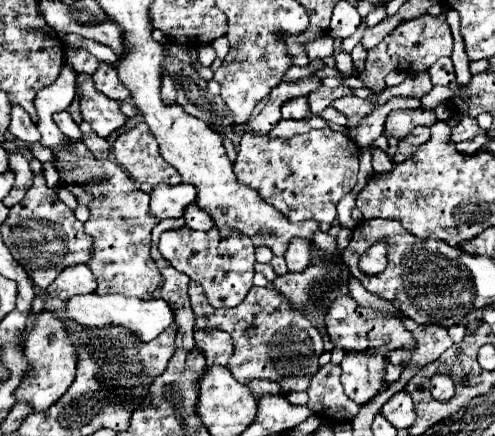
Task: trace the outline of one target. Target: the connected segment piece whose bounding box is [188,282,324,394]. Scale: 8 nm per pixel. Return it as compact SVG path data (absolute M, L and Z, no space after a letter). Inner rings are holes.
M190 282L188 294L196 316L194 330L220 328L232 336L234 356L230 358L228 368L238 382L246 384L254 378L268 378L280 384L282 394L302 392L308 388L312 376L318 372L318 356L324 352L322 336L312 322L300 310L292 308L290 302L272 286L252 286L248 296L236 308L212 308L196 282ZM250 324L254 324L258 330L254 338L244 336L244 328Z

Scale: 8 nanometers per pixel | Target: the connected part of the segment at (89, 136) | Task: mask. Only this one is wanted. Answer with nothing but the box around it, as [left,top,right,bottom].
[80,122,110,160]

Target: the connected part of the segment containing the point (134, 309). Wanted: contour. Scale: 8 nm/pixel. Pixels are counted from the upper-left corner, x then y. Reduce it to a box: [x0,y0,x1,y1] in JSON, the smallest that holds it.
[64,294,174,342]

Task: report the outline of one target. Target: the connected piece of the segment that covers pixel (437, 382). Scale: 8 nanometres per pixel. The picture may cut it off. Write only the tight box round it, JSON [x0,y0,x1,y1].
[430,374,454,400]

